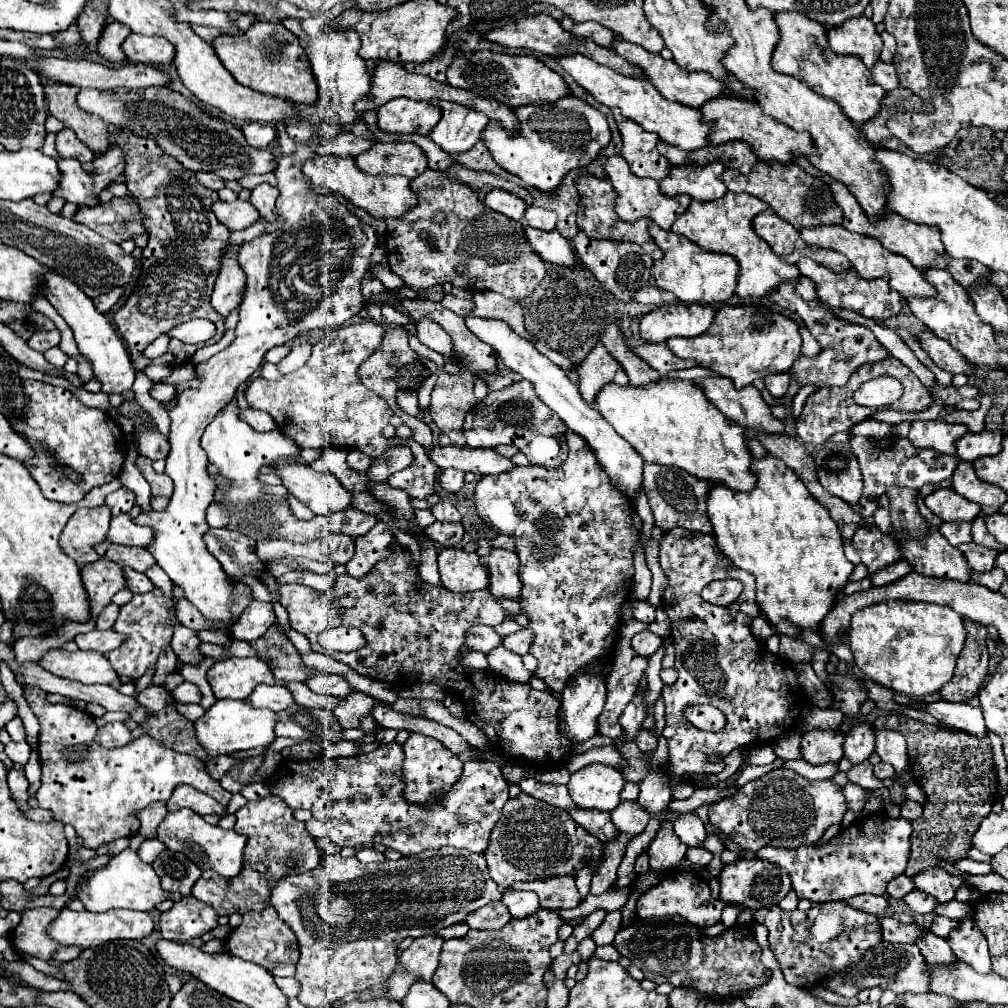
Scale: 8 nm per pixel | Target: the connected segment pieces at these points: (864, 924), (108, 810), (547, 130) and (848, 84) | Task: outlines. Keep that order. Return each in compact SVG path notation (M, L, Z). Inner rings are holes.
M828 901L812 905L810 911L782 911L778 905L756 911L760 923L768 929L770 949L774 951L784 979L796 987L814 987L818 981L834 971L850 967L862 959L862 953L872 945L880 943L880 923L876 915L852 909L844 901ZM812 937L834 937L828 943L820 943Z
M24 687L24 695L30 707L36 707L34 713L40 721L38 753L42 785L36 795L38 805L50 809L56 821L70 823L88 849L98 849L114 839L136 835L140 829L136 813L154 801L168 801L174 787L182 783L200 789L224 807L228 805L232 795L224 791L218 781L208 777L200 759L166 749L148 735L138 737L126 747L106 751L94 743L96 723L92 715L72 705L48 703L44 699L46 693L38 687Z
M566 95L554 103L532 103L516 107L512 111L518 119L518 133L508 135L500 123L490 121L484 129L482 141L492 159L502 169L520 177L526 185L538 187L540 191L552 191L560 185L568 171L590 165L598 151L612 139L606 117L574 95Z
M796 11L774 13L774 21L780 29L780 41L776 43L776 49L772 53L772 67L778 73L796 77L818 95L838 103L844 115L858 127L878 115L886 91L872 81L870 71L864 67L864 63L860 63L856 55L832 55L832 51L828 49L824 25Z

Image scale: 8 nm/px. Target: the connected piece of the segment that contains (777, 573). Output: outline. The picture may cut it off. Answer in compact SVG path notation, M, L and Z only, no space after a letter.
M774 455L752 459L750 471L756 475L756 487L748 493L732 491L730 487L712 485L708 493L708 517L714 527L714 537L720 551L738 567L756 577L756 599L758 607L770 617L780 633L798 637L800 629L818 631L824 615L834 605L834 595L842 589L854 571L854 565L846 559L838 525L832 523L828 509L820 505L796 473Z

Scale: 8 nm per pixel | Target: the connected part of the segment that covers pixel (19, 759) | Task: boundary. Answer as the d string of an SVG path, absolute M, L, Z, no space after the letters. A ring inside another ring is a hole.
M10 741L10 743L6 745L6 753L8 753L8 757L10 757L16 765L26 765L26 763L28 763L28 757L30 757L30 745L28 745L26 741L20 741L20 743Z

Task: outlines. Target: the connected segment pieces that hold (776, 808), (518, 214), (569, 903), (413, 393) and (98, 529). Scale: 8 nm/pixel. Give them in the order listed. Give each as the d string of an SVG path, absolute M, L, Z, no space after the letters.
M780 767L780 769L774 769L762 777L746 783L738 793L734 793L732 797L722 799L718 803L712 803L708 809L710 809L708 811L710 823L716 825L718 829L722 829L728 835L728 839L738 843L740 847L758 851L766 845L776 845L776 847L786 847L786 849L796 849L800 845L812 845L812 843L820 841L820 837L824 835L824 831L830 825L842 823L842 815L846 813L848 807L846 807L842 787L834 785L832 781L808 781L794 771Z
M494 189L490 193L484 195L484 205L510 217L510 219L516 219L520 221L524 217L524 211L526 211L526 203L522 203L520 197L508 193L508 191L500 191L500 189Z
M574 875L552 877L546 883L520 881L520 883L514 883L512 889L534 891L540 899L540 905L548 907L548 909L574 909L582 901L582 895L576 889L576 877Z
M416 390L397 392L397 402L400 408L412 416L419 414L418 393Z
M106 505L92 509L80 507L66 523L60 537L60 547L64 553L68 553L68 557L76 561L78 569L100 559L100 555L94 551L94 545L106 539L108 523L110 507Z

